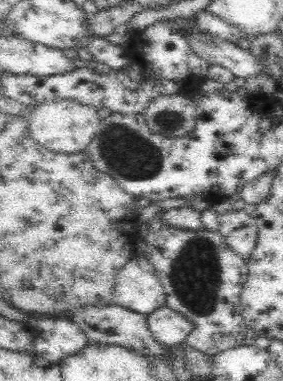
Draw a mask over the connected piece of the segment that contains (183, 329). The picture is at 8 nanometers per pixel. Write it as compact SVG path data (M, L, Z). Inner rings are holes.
M166 304L145 317L154 340L167 347L183 343L193 332L193 323Z

